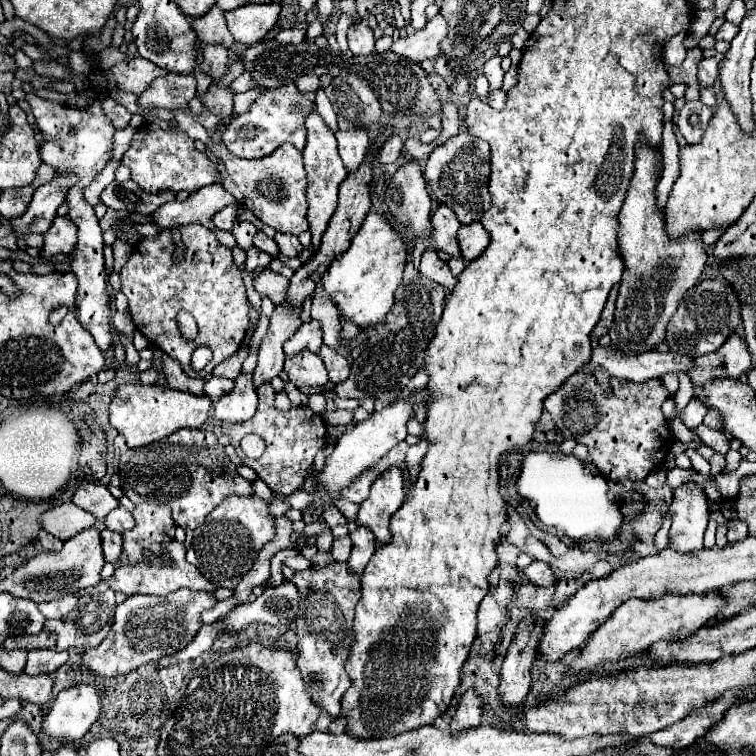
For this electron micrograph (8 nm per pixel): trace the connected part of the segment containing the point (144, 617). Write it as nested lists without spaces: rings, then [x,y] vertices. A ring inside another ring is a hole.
[[[178,589],[164,597],[158,595],[128,595],[124,603],[116,607],[116,619],[108,637],[96,647],[84,653],[84,665],[102,677],[126,675],[148,661],[158,661],[164,655],[184,649],[202,627],[202,613],[218,603],[210,591]]]

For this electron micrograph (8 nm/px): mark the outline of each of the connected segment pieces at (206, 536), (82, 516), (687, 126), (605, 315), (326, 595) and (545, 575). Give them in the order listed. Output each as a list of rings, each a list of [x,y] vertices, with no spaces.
[[[226,497],[226,501],[222,501],[222,505],[218,505],[214,513],[210,513],[206,521],[194,531],[194,541],[188,547],[186,557],[214,585],[236,587],[238,581],[252,569],[258,557],[258,551],[272,537],[274,537],[274,515],[270,513],[270,501],[260,499],[260,497]]]
[[[62,503],[52,509],[48,509],[42,515],[42,529],[52,533],[54,537],[66,541],[74,537],[76,533],[90,529],[98,523],[98,519],[92,513],[86,513],[84,509],[76,507],[74,503]]]
[[[686,101],[678,113],[680,135],[688,143],[698,143],[702,133],[706,131],[706,127],[710,123],[710,119],[712,119],[712,109],[708,109],[700,101]]]
[[[618,285],[612,287],[610,297],[608,297],[608,301],[606,301],[606,307],[604,307],[604,311],[602,311],[602,317],[600,317],[598,325],[592,329],[592,337],[594,337],[594,339],[600,339],[604,333],[608,333],[608,329],[610,329],[610,325],[612,325],[612,319],[614,319],[616,295],[618,295]]]
[[[330,563],[324,567],[312,565],[306,571],[294,573],[290,583],[296,585],[300,605],[296,613],[298,667],[304,681],[310,685],[312,699],[332,717],[340,715],[340,699],[348,691],[350,677],[344,663],[354,643],[354,605],[360,599],[360,577],[350,571],[348,563]]]
[[[534,561],[530,563],[526,569],[520,569],[520,573],[530,579],[534,585],[540,585],[540,587],[548,587],[548,585],[554,585],[556,583],[556,577],[550,569],[548,563],[542,563],[542,561]]]

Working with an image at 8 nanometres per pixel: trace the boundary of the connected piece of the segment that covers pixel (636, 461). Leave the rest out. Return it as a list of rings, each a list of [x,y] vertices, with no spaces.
[[[578,369],[544,401],[544,409],[552,415],[566,439],[588,445],[592,463],[606,477],[612,481],[626,477],[630,481],[642,481],[666,457],[672,445],[670,427],[660,409],[670,393],[660,379],[634,383],[610,377],[610,387],[612,391],[604,391],[594,375]]]

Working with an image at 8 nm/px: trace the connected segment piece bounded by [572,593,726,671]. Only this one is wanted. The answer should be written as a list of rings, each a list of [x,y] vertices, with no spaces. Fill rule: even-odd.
[[[664,593],[656,599],[630,599],[622,603],[612,617],[602,623],[590,637],[582,653],[572,661],[574,671],[590,671],[598,663],[620,661],[626,657],[642,655],[654,641],[660,639],[686,639],[708,621],[716,619],[726,607],[722,593]]]

